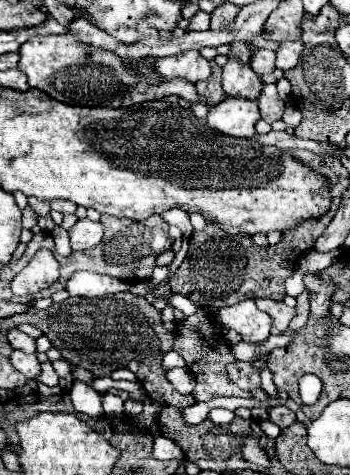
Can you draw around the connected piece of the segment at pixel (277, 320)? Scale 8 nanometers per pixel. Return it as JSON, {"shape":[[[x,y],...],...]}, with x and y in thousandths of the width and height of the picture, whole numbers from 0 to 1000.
{"shape":[[[731,627],[731,644],[777,669],[783,691],[794,691],[800,699],[823,695],[823,682],[834,674],[840,648],[817,644],[811,636],[789,636],[789,632],[766,632],[766,627]]]}

